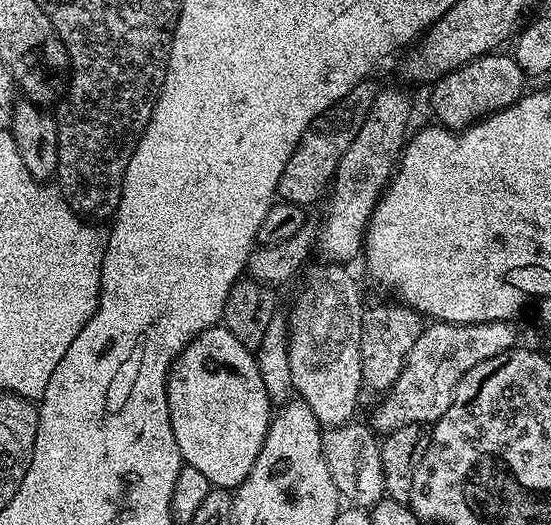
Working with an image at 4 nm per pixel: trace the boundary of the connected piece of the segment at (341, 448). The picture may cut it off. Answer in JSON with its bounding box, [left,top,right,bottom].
[321,421,385,509]

